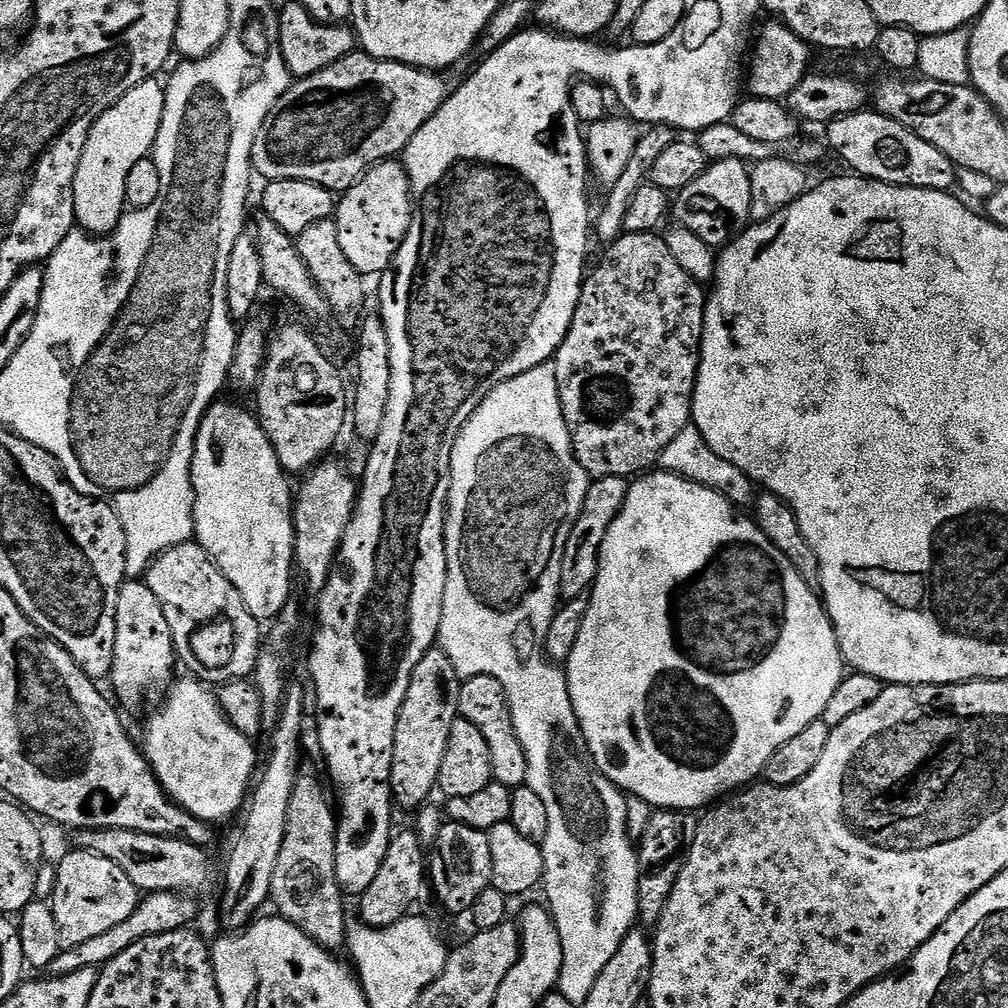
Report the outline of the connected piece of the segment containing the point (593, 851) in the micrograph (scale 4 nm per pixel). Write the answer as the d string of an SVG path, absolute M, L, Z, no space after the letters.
M549 362L539 364L534 370L526 370L526 374L518 374L518 378L510 378L502 382L474 410L474 414L466 422L466 426L458 434L452 447L452 485L448 491L448 511L444 518L444 545L446 546L446 594L442 606L442 622L438 647L444 651L446 658L454 662L454 670L462 678L470 676L489 676L502 682L504 693L508 699L508 709L512 715L512 725L518 734L518 742L522 742L522 750L528 763L527 787L542 798L546 805L546 814L550 814L550 830L542 845L544 849L543 891L548 891L548 904L553 920L556 921L558 938L562 942L562 970L558 990L562 998L567 998L574 1006L582 1006L586 998L590 998L590 990L594 990L594 982L598 982L598 974L610 963L610 958L618 954L618 946L622 938L637 923L638 917L638 878L640 877L640 857L634 847L633 837L628 835L626 826L626 806L628 801L625 793L616 785L611 784L594 762L590 754L590 746L580 729L578 718L574 714L574 706L570 702L568 689L568 673L559 664L553 664L548 659L548 635L550 622L554 622L556 613L562 603L560 595L560 579L562 578L562 558L566 554L566 542L570 538L570 530L574 530L574 522L578 522L584 499L588 493L590 477L586 469L576 461L576 449L572 446L572 436L562 414L562 402L558 390L556 365Z

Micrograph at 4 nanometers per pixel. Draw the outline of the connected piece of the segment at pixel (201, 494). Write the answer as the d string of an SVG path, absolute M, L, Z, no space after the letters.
M217 402L208 407L202 418L200 429L196 435L194 458L192 459L192 489L194 490L194 514L192 517L196 527L194 540L195 543L202 546L202 550L206 550L206 554L216 563L218 570L222 570L222 574L226 574L226 578L232 583L234 590L238 590L238 594L242 594L242 602L246 602L246 610L250 610L250 614L254 614L254 618L258 621L271 622L276 619L288 600L293 599L294 596L294 592L292 592L292 576L294 580L294 565L296 563L296 531L292 517L294 484L288 481L291 480L289 473L285 472L284 467L278 462L278 454L274 450L270 438L265 434L263 426L260 425L259 419L249 409L248 412L236 404Z

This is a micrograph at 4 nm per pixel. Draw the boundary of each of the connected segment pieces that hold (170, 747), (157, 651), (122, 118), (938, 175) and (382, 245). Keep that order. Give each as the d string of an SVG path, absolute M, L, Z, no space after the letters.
M177 679L167 689L168 701L144 728L142 751L169 800L200 820L228 820L245 807L258 768L253 741L230 723L207 683L187 679Z
M128 578L118 594L118 610L116 611L116 637L114 638L114 666L110 684L116 687L115 699L121 705L128 708L140 708L144 704L147 696L156 696L165 691L173 683L174 675L172 671L178 668L178 657L174 638L170 634L170 625L166 623L166 614L162 614L162 602L158 602L158 597L154 590L143 579Z
M156 78L143 80L134 86L111 112L102 113L86 138L74 178L74 214L77 225L93 236L112 235L124 216L127 200L129 209L145 208L164 190L165 177L158 174L158 166L149 158L156 147L164 113L165 85L158 81Z
M861 110L852 112L849 116L840 116L827 125L826 131L827 147L831 151L833 148L857 176L880 180L884 184L929 188L939 192L949 191L957 183L956 165L950 162L950 158L946 158L946 154L942 154L942 150L938 150L938 146L922 142L918 134L906 130L906 126L875 110Z
M391 159L369 168L353 188L339 197L334 213L340 232L338 242L342 242L342 254L346 254L350 266L361 274L387 272L410 230L413 211L412 184L403 163Z

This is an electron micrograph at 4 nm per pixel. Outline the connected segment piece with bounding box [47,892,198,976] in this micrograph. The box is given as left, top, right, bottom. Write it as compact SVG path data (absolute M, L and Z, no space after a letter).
M152 892L145 895L134 914L126 918L126 922L114 926L114 930L106 930L106 934L98 934L98 938L90 938L82 942L82 946L74 946L60 951L58 958L50 962L47 971L53 976L65 976L74 970L83 968L101 969L106 962L118 958L122 950L134 946L134 942L142 942L144 937L152 937L154 934L173 932L176 929L189 927L192 920L198 914L198 906L193 897L175 892Z

